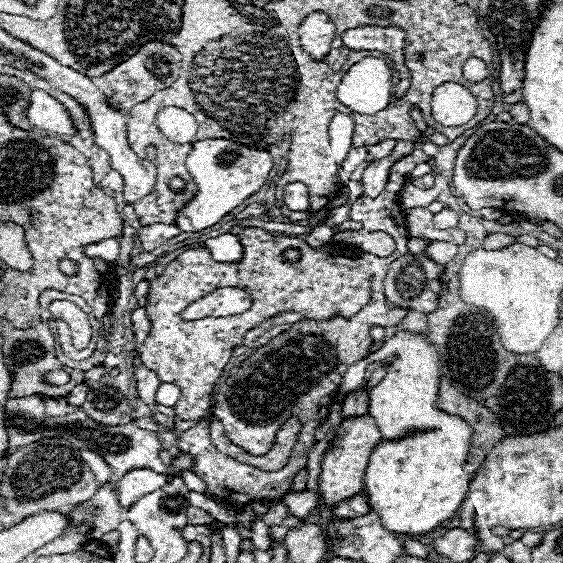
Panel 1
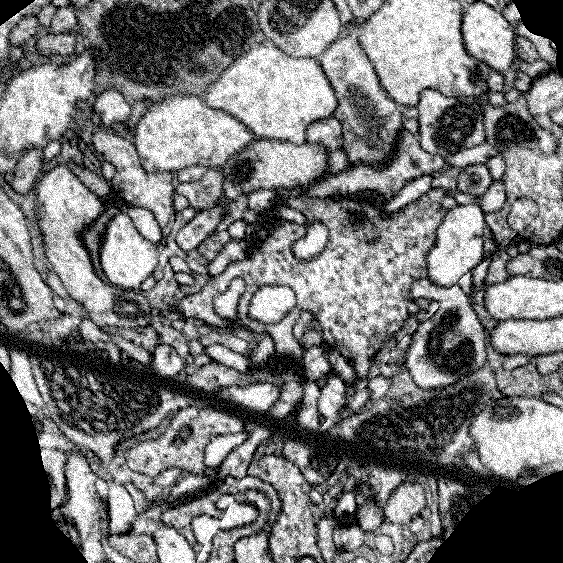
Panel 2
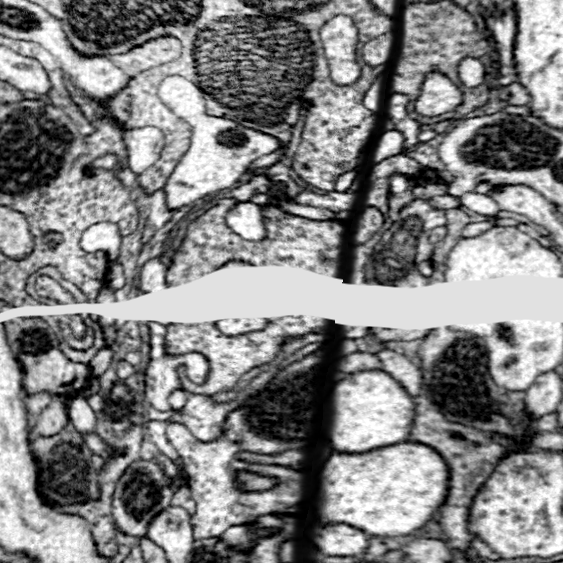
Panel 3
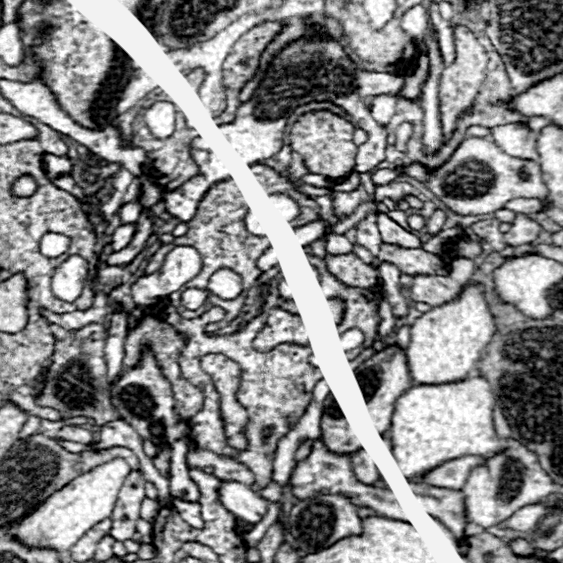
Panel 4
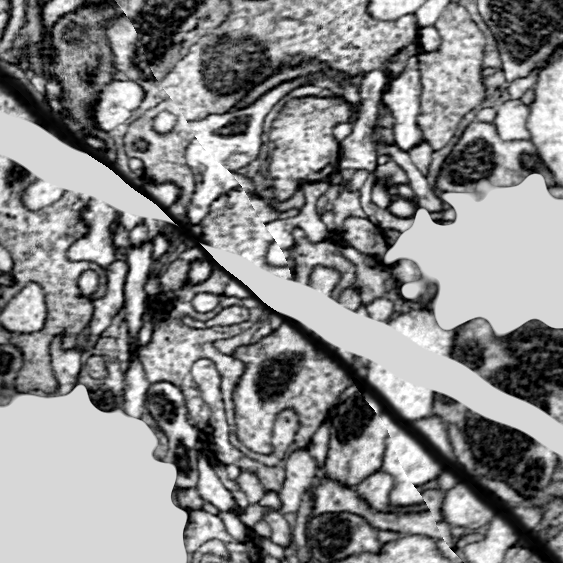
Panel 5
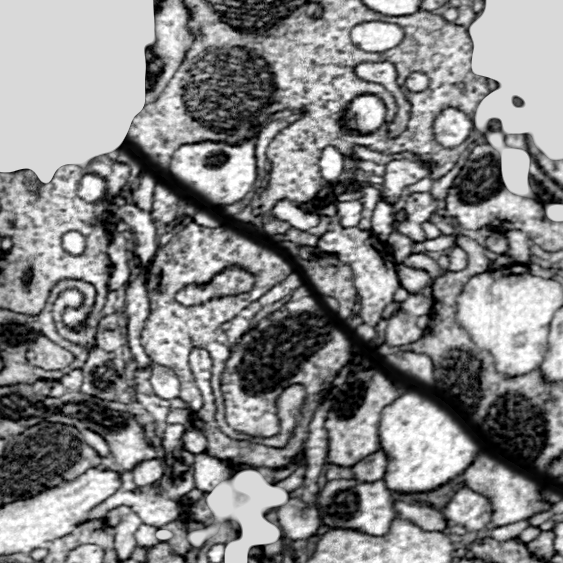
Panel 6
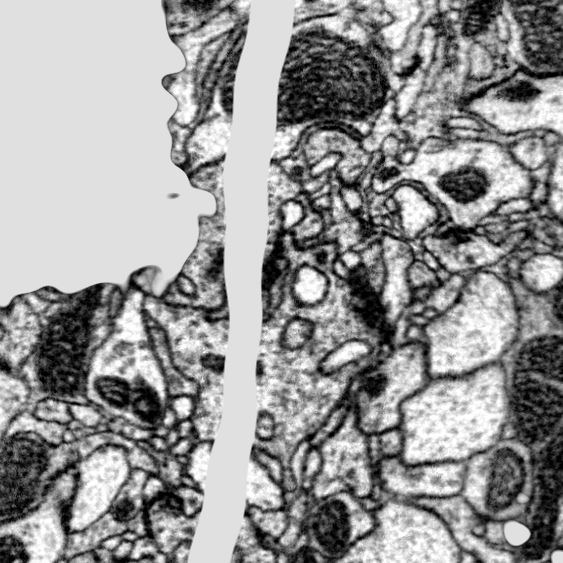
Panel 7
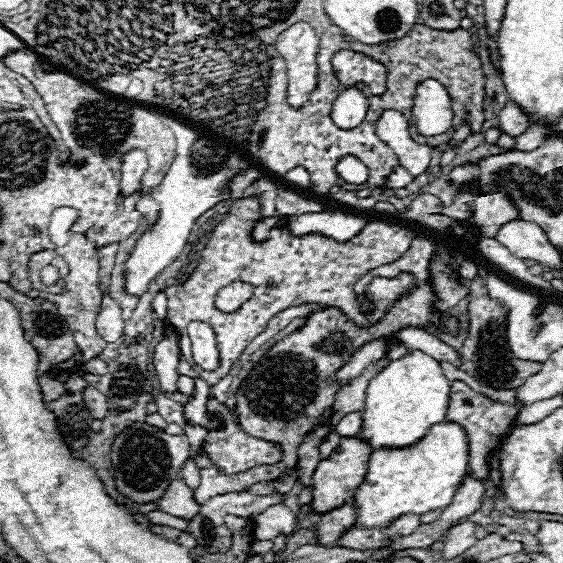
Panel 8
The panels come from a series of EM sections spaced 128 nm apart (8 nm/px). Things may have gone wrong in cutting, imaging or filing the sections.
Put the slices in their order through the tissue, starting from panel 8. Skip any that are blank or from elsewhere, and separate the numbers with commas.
8, 3, 1, 6, 5, 4, 7, 2

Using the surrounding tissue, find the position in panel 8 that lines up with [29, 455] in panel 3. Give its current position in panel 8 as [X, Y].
[31, 426]

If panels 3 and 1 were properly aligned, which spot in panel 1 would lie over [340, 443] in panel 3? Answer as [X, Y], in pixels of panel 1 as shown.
[382, 445]

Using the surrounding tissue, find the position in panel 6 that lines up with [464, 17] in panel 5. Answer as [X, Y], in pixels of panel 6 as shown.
[460, 45]

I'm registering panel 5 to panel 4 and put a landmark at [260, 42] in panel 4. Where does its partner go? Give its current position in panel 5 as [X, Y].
[241, 46]

